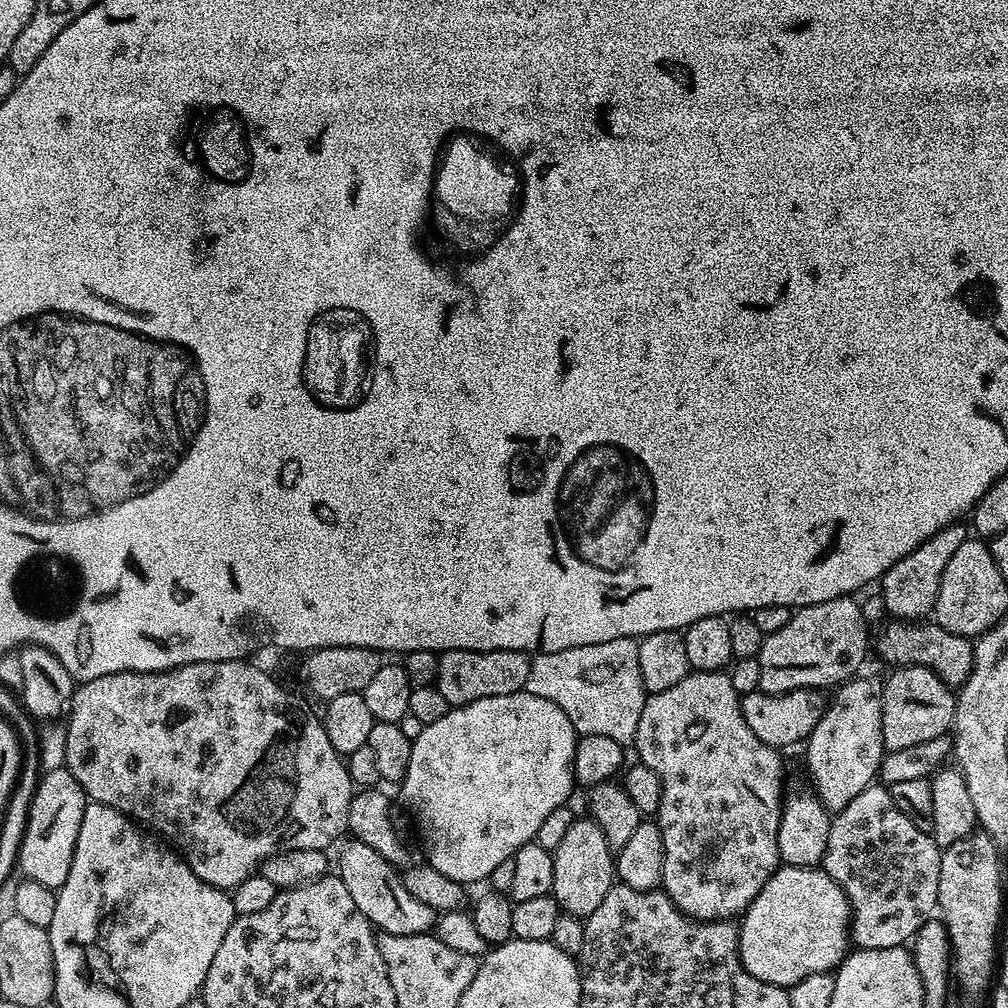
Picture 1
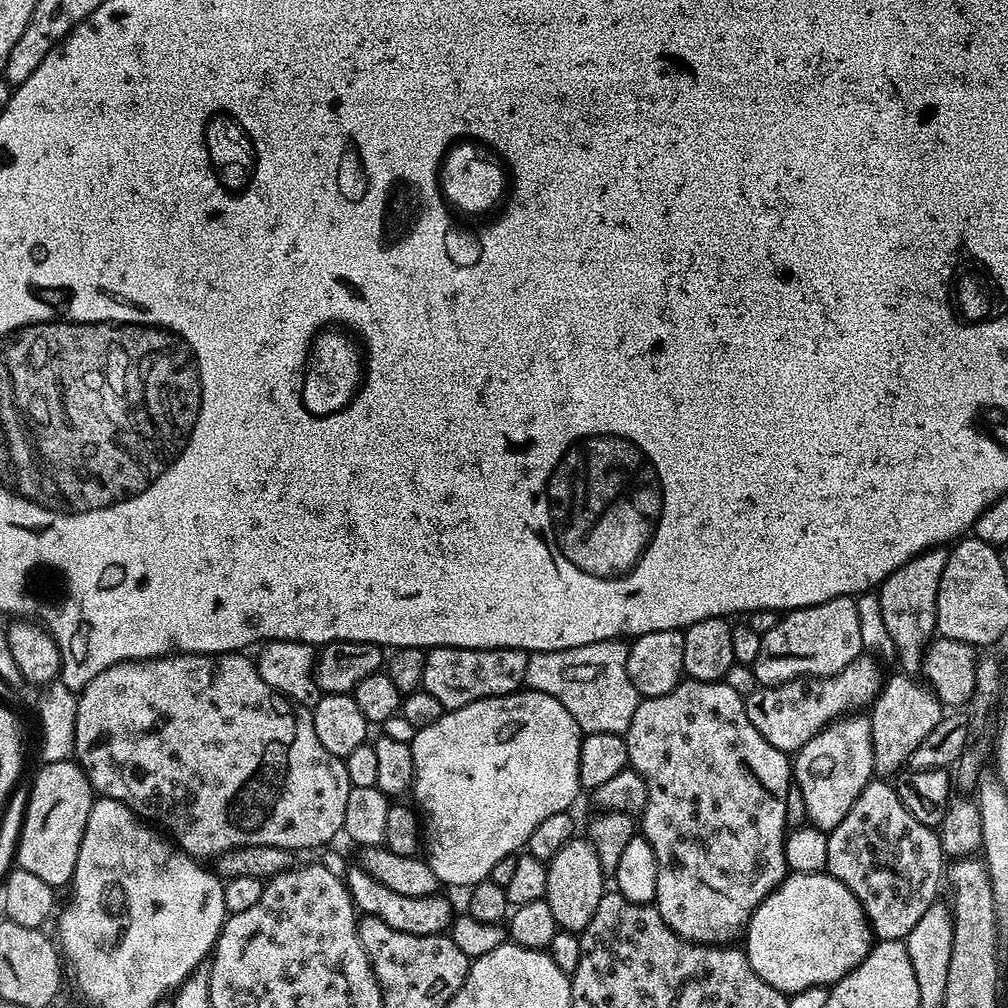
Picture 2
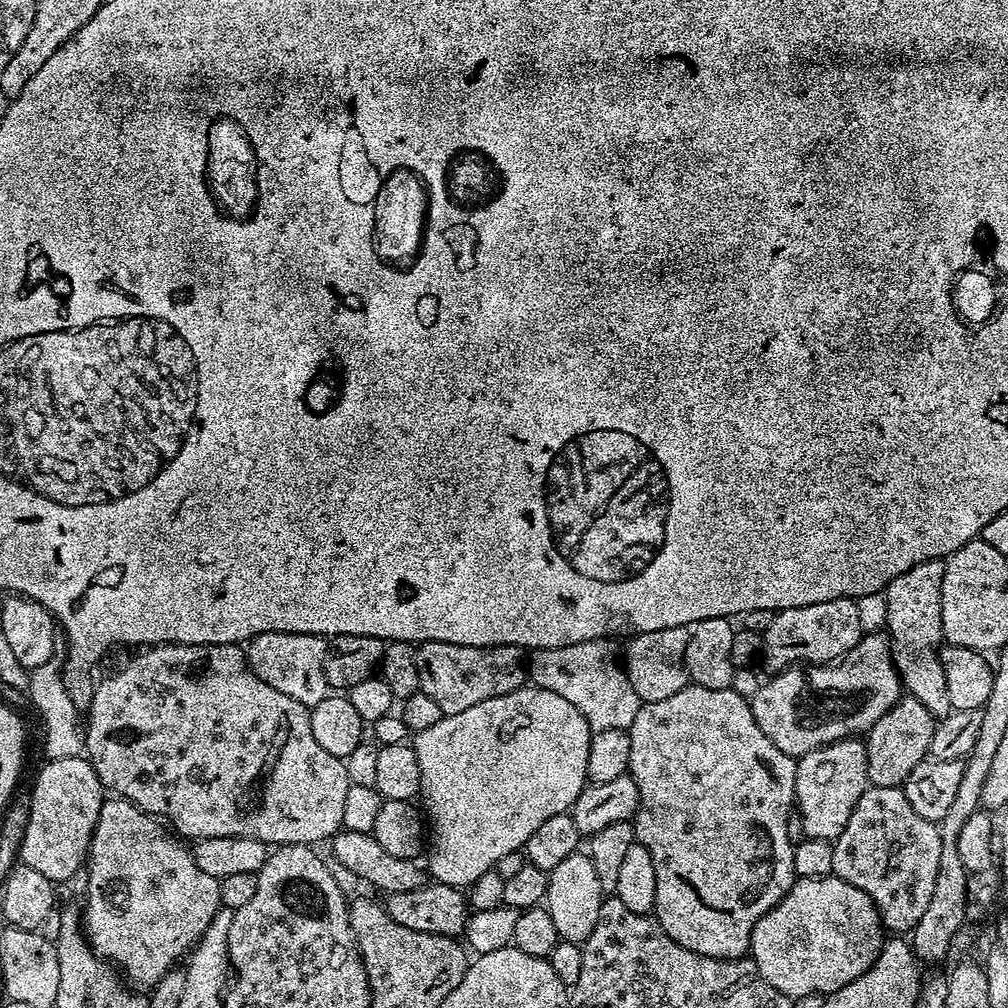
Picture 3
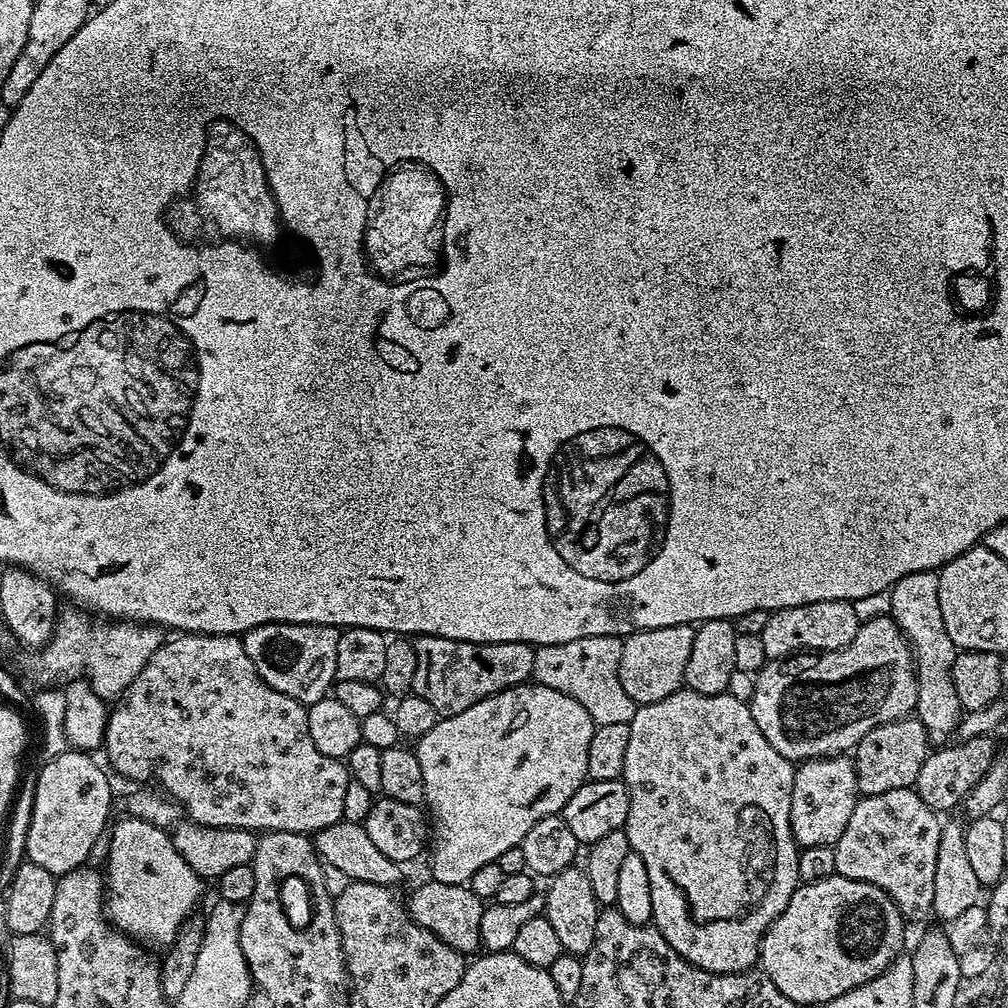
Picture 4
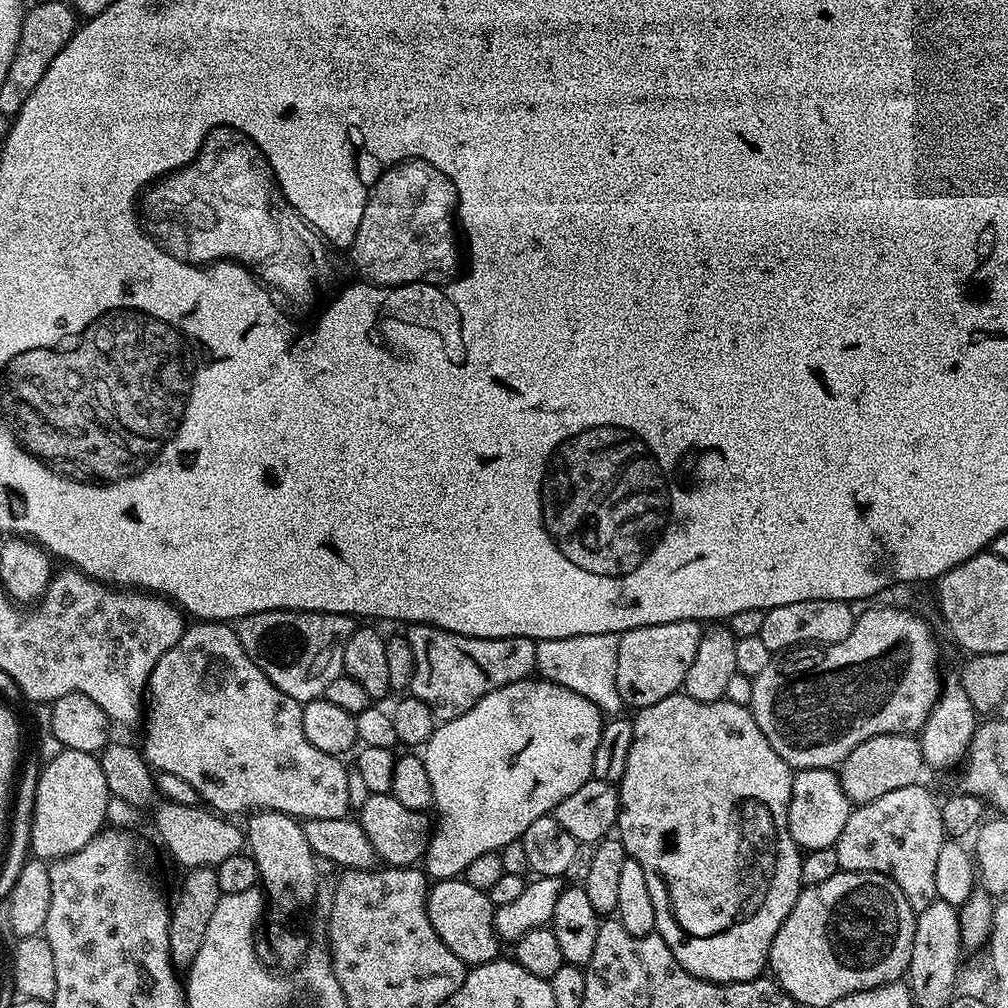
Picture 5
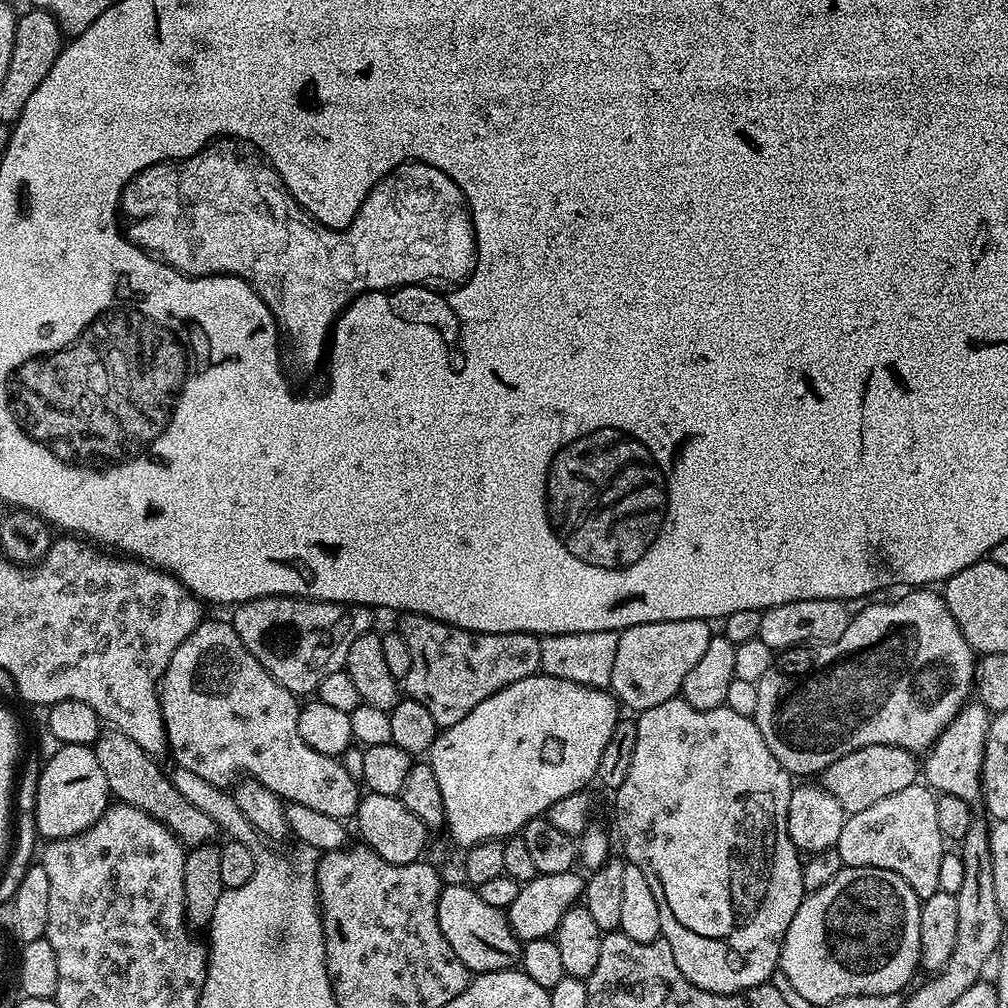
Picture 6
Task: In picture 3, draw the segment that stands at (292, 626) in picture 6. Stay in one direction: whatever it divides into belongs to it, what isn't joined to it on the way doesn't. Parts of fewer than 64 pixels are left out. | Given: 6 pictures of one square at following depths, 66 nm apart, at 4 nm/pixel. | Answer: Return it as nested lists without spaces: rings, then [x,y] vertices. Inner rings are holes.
[[[263,632],[247,641],[246,655],[254,674],[258,674],[266,686],[274,686],[278,694],[286,694],[286,698],[294,698],[294,702],[302,702],[310,710],[330,694],[324,673],[330,644],[323,636]]]

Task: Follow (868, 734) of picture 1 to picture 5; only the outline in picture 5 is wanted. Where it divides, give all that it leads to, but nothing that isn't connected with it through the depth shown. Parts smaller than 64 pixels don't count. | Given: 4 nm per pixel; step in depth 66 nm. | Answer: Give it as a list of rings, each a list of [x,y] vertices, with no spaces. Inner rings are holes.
[[[799,769],[792,777],[792,793],[788,803],[788,829],[796,847],[808,852],[835,848],[853,807],[842,790],[839,775],[833,769]]]

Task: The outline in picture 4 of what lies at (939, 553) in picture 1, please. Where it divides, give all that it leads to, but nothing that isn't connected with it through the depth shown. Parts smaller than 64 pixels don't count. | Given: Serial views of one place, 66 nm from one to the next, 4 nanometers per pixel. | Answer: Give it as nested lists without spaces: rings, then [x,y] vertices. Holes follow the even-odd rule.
[[[939,571],[919,572],[906,574],[906,578],[893,584],[890,589],[890,615],[902,630],[912,650],[912,663],[916,669],[915,719],[922,722],[933,745],[944,746],[953,739],[962,709],[952,677],[952,667],[958,649],[954,642],[950,642],[950,634],[946,634],[946,622],[942,622],[942,610],[938,606],[939,577]]]

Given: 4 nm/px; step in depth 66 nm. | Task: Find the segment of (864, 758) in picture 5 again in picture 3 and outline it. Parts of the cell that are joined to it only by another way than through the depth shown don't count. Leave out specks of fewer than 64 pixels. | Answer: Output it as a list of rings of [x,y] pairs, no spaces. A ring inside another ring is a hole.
[[[907,694],[901,695],[900,701],[889,712],[882,714],[878,722],[868,729],[863,737],[868,763],[868,782],[874,788],[899,788],[910,778],[910,770],[918,766],[928,756],[930,738],[938,723],[918,698]]]

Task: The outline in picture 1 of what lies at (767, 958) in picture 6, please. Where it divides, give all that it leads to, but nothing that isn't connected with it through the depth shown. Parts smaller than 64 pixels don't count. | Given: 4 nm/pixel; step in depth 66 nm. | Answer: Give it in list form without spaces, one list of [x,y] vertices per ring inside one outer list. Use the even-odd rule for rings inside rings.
[[[689,671],[678,686],[670,686],[670,690],[653,692],[647,697],[645,706],[642,707],[642,716],[638,721],[634,748],[638,755],[639,763],[645,764],[662,782],[662,802],[658,806],[654,820],[662,830],[662,844],[664,846],[664,878],[663,891],[668,893],[678,906],[678,910],[694,920],[730,920],[747,912],[754,898],[766,886],[766,882],[781,867],[778,854],[778,826],[780,825],[780,810],[786,795],[784,788],[784,768],[780,765],[781,753],[769,744],[764,744],[756,737],[754,730],[746,726],[746,718],[740,709],[741,693],[734,690],[731,675],[727,671],[698,672]]]

